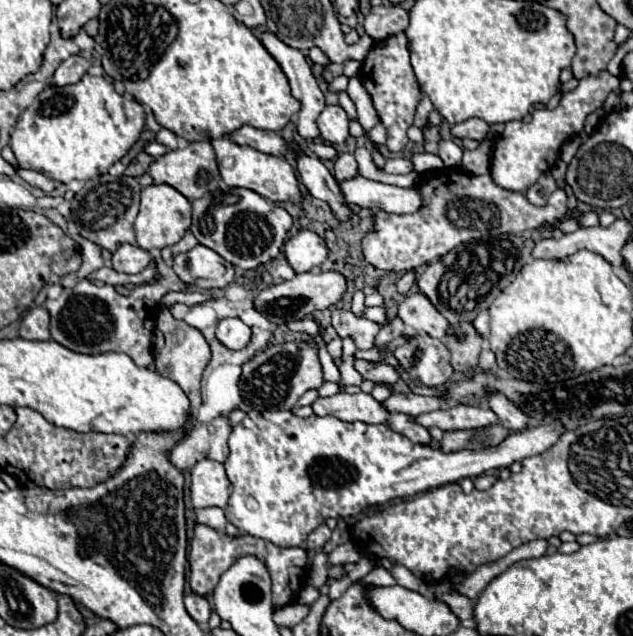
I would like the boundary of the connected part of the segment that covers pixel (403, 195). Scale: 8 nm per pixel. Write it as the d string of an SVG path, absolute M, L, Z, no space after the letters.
M363 176L339 182L339 186L349 204L369 210L379 208L389 214L413 214L425 206L419 188L399 188L367 180Z

